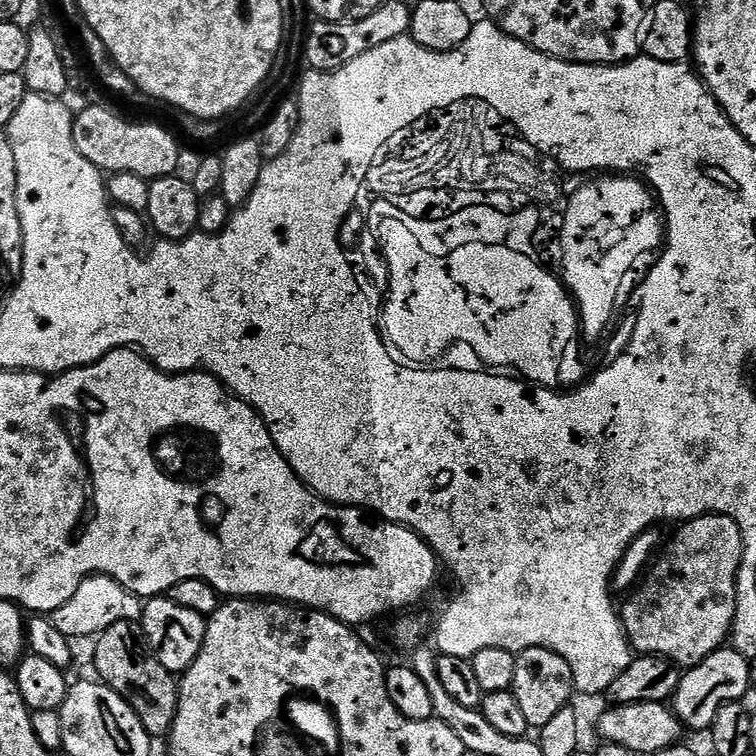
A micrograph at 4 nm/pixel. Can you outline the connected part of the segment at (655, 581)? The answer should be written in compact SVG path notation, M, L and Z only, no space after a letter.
M696 516L683 521L677 528L680 529L673 534L672 541L663 545L662 551L653 559L646 575L627 597L629 600L624 608L622 604L619 613L633 653L662 656L687 670L729 643L735 622L736 579L743 560L744 539L738 522L729 516Z

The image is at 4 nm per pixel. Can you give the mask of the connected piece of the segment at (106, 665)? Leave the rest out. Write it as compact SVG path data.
M134 620L118 622L110 626L110 630L100 633L96 645L98 654L94 654L95 675L133 708L142 726L146 726L149 736L167 737L172 731L178 710L180 689L177 677L168 672L152 652L143 627Z

